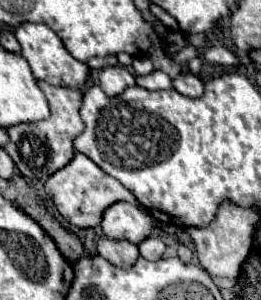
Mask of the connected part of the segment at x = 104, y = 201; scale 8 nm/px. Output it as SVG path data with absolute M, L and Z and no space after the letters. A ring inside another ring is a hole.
M76 153L74 159L60 171L56 171L52 177L48 177L46 181L46 191L52 197L56 209L60 211L60 215L76 227L92 227L96 229L100 225L102 219L102 211L106 207L110 207L116 201L130 201L130 203L138 203L136 197L124 187L120 185L114 177L110 177L108 173L104 173L92 159L88 159L82 153Z

